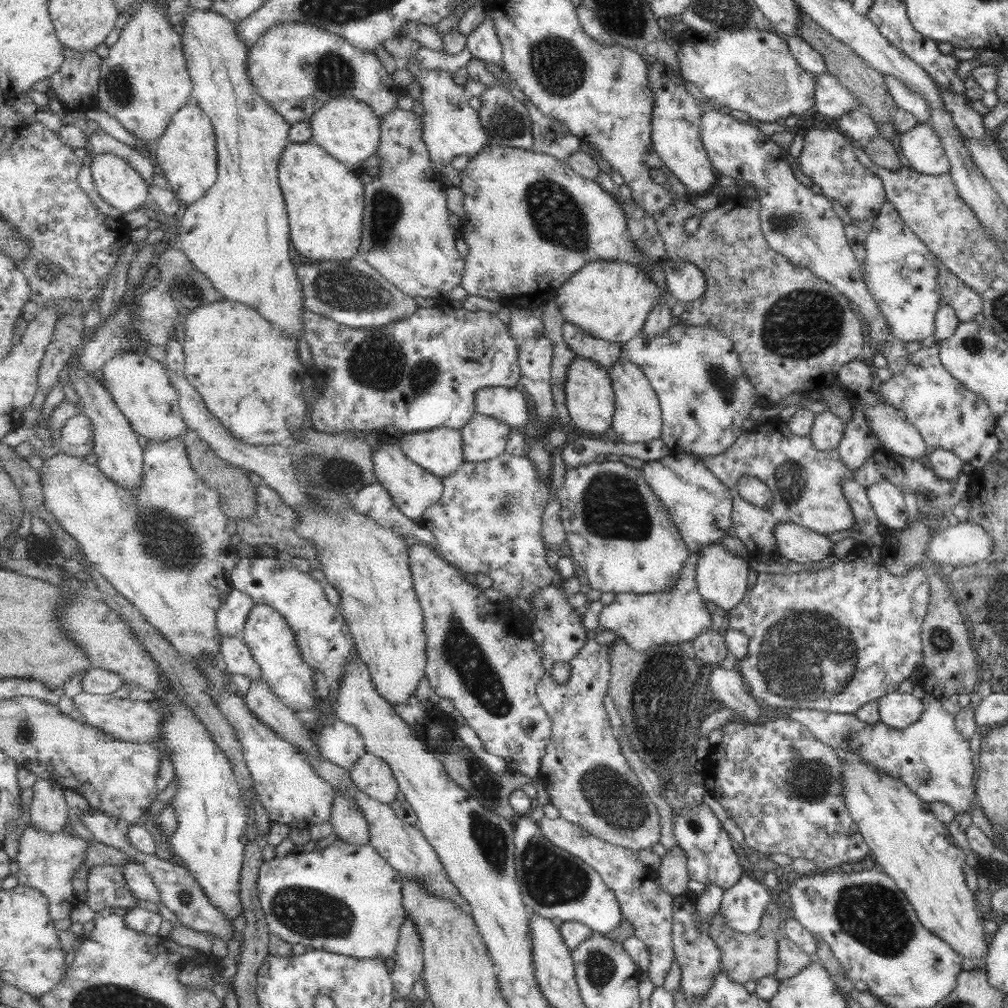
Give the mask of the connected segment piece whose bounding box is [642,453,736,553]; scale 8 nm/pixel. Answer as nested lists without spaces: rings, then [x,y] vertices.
[[[670,454],[659,461],[645,462],[642,469],[650,486],[677,522],[693,553],[701,546],[723,540],[733,526],[731,514],[736,495],[696,455]]]

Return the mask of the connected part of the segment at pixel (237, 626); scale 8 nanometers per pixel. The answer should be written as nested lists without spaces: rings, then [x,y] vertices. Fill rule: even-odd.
[[[234,589],[218,614],[218,626],[223,638],[244,639],[254,607],[256,602],[250,594]]]

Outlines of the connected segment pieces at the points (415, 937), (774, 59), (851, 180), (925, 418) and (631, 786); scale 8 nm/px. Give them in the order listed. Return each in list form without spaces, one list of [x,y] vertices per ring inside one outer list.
[[[409,915],[401,934],[400,948],[392,974],[399,997],[415,1004],[414,986],[425,976],[425,946],[417,924]]]
[[[689,27],[681,33],[679,59],[683,76],[693,82],[705,96],[711,107],[729,107],[750,115],[760,122],[776,122],[789,116],[799,117],[806,110],[815,106],[815,74],[804,70],[792,56],[786,39],[772,30],[728,29],[711,30],[709,33]]]
[[[808,130],[798,162],[804,175],[820,186],[827,199],[838,200],[852,220],[876,216],[886,201],[883,182],[858,162],[854,147],[840,131]]]
[[[938,343],[922,347],[911,354],[904,370],[894,374],[880,389],[885,401],[905,414],[927,446],[956,454],[963,462],[964,472],[968,474],[990,463],[1003,443],[995,435],[997,418],[987,402],[958,383],[942,366]]]
[[[592,635],[587,646],[571,662],[572,676],[567,683],[560,679],[544,677],[539,682],[537,694],[551,715],[554,733],[543,758],[543,770],[540,779],[551,794],[552,802],[567,818],[592,831],[605,841],[629,849],[652,849],[663,841],[663,818],[655,799],[648,794],[634,766],[623,753],[623,743],[614,736],[610,714],[606,710],[606,696],[610,695],[612,674],[612,648],[598,644]]]

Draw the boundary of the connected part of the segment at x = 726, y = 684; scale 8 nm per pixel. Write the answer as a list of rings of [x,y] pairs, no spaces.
[[[714,665],[711,676],[712,698],[719,700],[726,708],[736,711],[738,720],[745,723],[758,723],[760,701],[752,696],[738,671]]]

